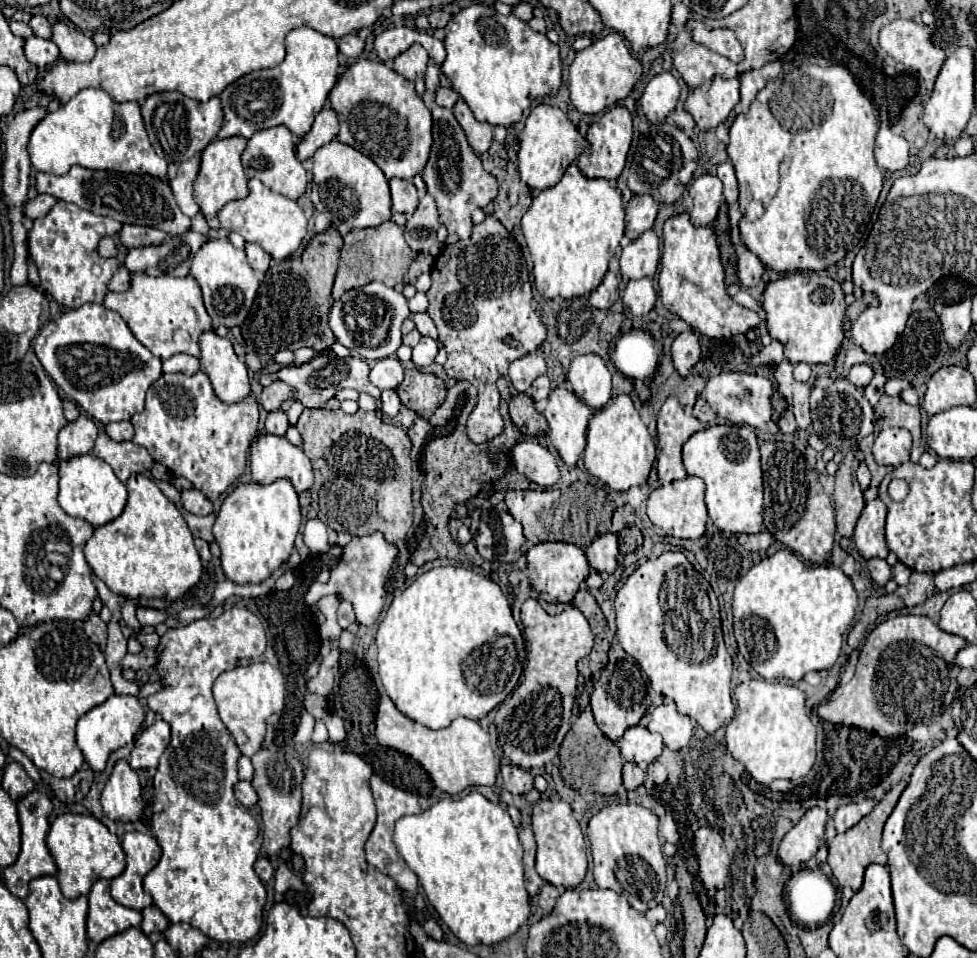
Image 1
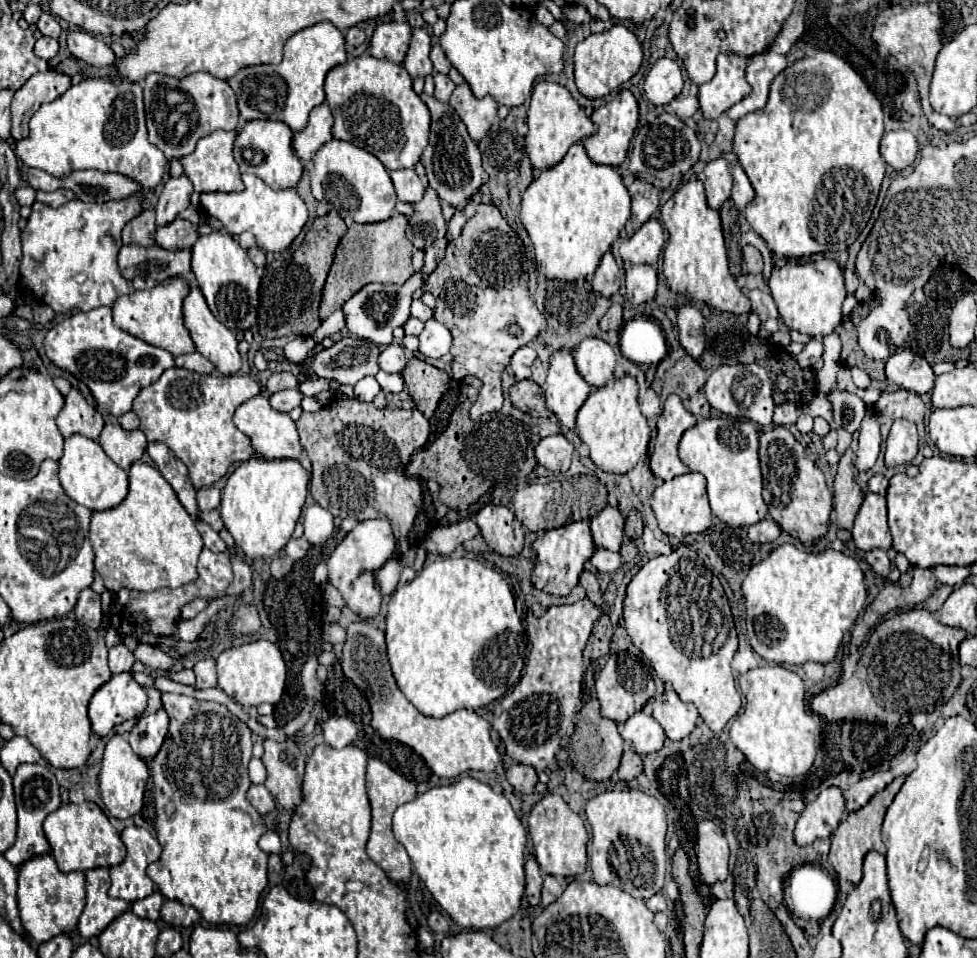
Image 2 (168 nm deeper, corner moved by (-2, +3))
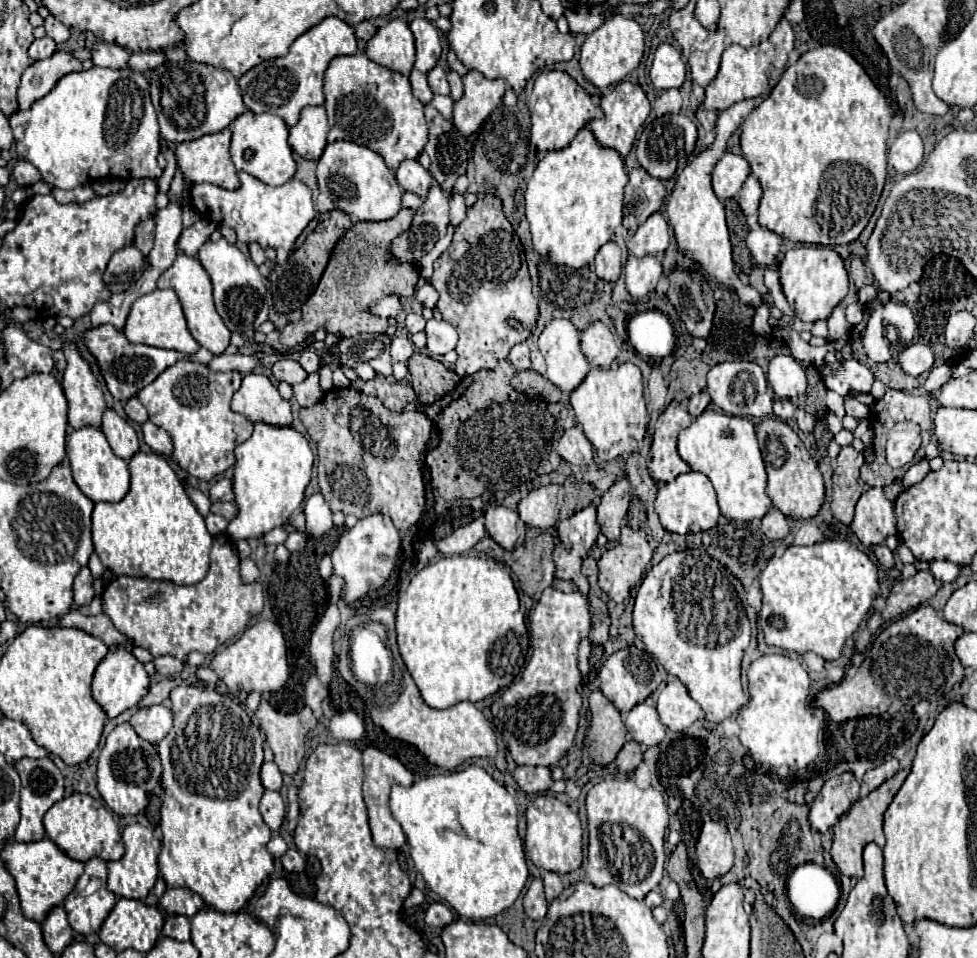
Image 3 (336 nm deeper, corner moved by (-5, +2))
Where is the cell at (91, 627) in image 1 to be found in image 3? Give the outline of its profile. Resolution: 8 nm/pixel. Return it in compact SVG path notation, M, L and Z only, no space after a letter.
M82 566L80 572L74 578L74 602L76 606L88 604L94 598L94 588L92 588L92 574L88 570L88 566Z

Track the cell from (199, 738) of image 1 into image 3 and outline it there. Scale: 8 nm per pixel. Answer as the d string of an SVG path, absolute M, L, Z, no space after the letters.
M178 686L170 692L170 700L172 700L172 714L174 714L174 726L172 730L164 736L164 740L158 742L158 752L162 758L162 808L160 808L160 828L162 828L162 852L158 856L158 866L160 866L160 876L166 880L168 886L176 888L176 886L186 886L194 892L198 892L202 896L202 900L220 910L220 912L240 912L244 910L244 906L248 904L248 900L252 898L254 890L260 886L260 882L274 870L274 858L272 854L266 850L266 844L270 842L272 834L270 828L266 826L266 822L260 816L258 804L260 798L264 794L264 786L260 782L260 768L264 762L264 754L262 754L262 736L258 726L252 722L252 718L246 714L246 710L242 706L238 706L234 700L230 702L228 696L222 696L216 690L204 690L200 686Z

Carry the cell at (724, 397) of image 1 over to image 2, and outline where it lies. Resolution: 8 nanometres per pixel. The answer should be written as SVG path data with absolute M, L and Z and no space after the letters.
M721 365L717 367L707 383L705 383L705 397L709 405L723 415L735 417L735 419L749 419L755 421L763 427L769 427L773 423L773 411L775 411L775 401L773 401L773 381L769 369L761 365Z

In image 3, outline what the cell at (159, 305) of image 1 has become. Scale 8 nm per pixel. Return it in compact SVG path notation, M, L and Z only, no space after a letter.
M152 290L144 296L140 296L130 310L128 322L124 326L124 336L132 342L132 344L146 344L146 346L156 346L156 348L168 348L168 350L176 350L182 354L194 354L198 352L200 344L192 338L188 326L186 326L186 318L180 306L180 300L176 296L174 290Z

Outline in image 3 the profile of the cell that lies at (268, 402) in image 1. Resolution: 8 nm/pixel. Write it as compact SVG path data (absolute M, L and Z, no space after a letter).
M284 356L280 358L274 366L272 366L272 374L276 378L276 382L288 382L288 384L296 384L308 378L308 372L300 366L300 362L292 356Z

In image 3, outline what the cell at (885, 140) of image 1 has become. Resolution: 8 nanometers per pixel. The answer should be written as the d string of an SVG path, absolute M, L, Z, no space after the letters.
M916 130L898 134L898 138L888 150L890 166L902 174L914 172L922 164L922 158L924 158L924 146Z

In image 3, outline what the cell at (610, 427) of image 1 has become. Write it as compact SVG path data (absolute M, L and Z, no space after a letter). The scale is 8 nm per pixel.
M624 362L618 368L592 368L570 392L570 404L600 460L636 452L638 440L646 434L650 418L644 402L644 384L640 368L632 362Z

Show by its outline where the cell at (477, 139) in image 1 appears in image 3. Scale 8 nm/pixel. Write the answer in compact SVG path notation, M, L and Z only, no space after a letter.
M470 70L464 78L464 96L462 100L454 102L454 126L464 134L470 136L480 128L480 124L490 116L490 112L502 102L506 80L496 78L490 80L478 70Z

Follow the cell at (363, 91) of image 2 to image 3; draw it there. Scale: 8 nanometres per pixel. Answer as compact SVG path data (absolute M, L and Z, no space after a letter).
M354 54L354 56L336 56L324 76L324 108L328 116L328 142L336 140L348 140L360 146L366 146L374 152L378 152L390 170L396 170L402 160L406 158L418 158L426 144L426 132L428 124L424 118L424 104L412 96L410 80L398 72L392 72L376 62L372 62L366 54Z

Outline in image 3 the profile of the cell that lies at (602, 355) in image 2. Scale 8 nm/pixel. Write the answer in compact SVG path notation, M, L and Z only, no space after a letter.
M592 322L582 330L582 350L592 366L610 368L610 364L616 360L618 344L604 322Z

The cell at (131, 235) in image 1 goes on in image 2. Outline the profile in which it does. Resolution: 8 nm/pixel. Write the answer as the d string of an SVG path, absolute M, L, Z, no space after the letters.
M175 219L163 227L155 227L153 231L155 245L163 249L191 249L197 239L199 239L197 225L185 219Z

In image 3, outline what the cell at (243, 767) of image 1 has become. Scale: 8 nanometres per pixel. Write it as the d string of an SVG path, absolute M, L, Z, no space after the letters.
M264 762L262 772L260 772L262 784L266 790L280 790L282 788L282 772L274 762Z

